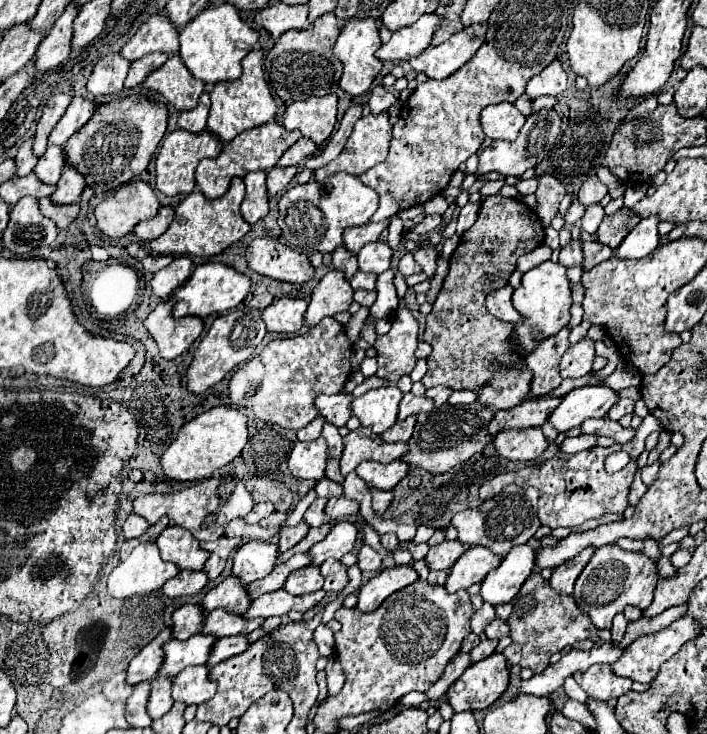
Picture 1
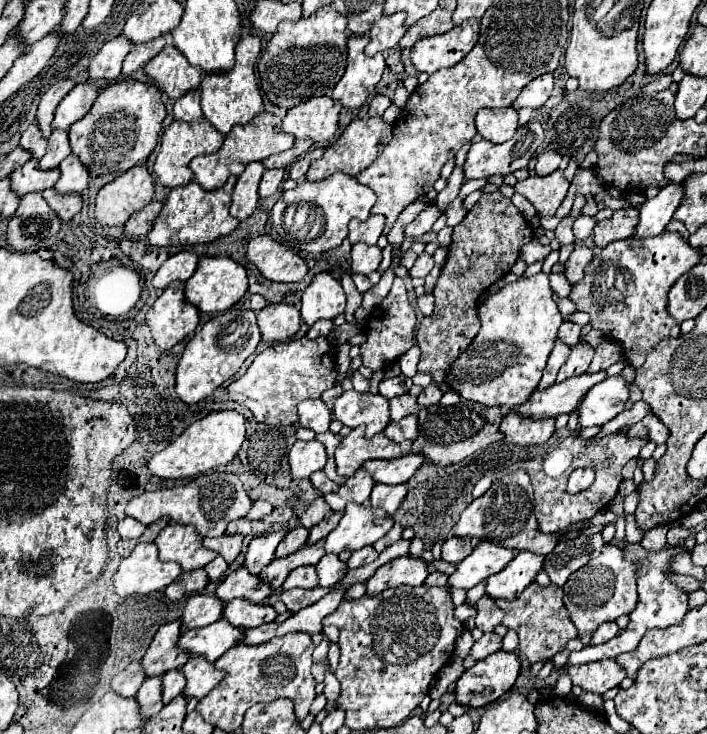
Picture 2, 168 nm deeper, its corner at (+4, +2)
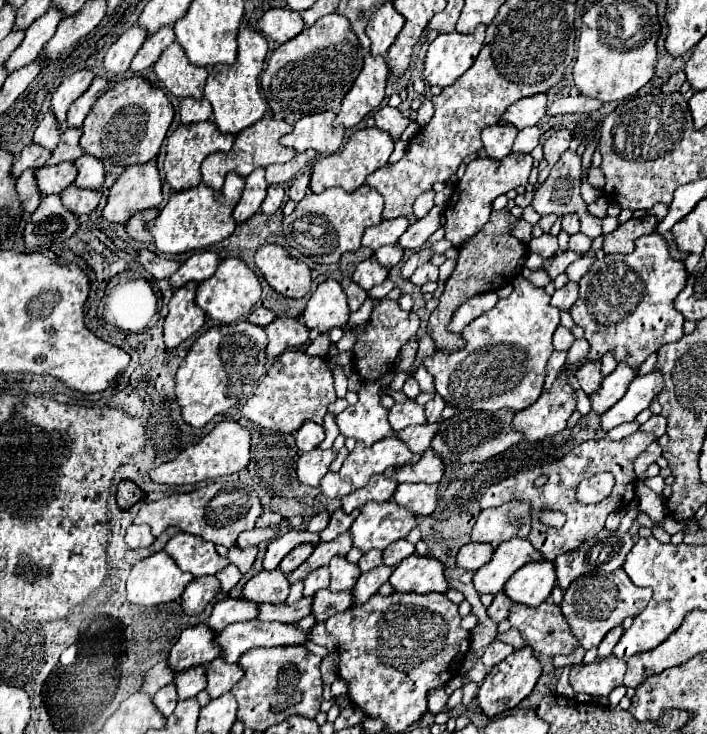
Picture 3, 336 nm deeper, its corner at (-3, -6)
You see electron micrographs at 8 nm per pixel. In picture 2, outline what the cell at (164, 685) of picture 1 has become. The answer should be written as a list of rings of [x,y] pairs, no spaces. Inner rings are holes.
[[[169,670],[163,676],[163,704],[169,704],[185,688],[185,674],[181,670]]]

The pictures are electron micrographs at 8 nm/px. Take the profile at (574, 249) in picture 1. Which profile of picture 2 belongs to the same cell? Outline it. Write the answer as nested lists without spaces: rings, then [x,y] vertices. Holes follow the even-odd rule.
[[[565,216],[565,218],[561,218],[559,226],[555,228],[555,238],[559,240],[559,244],[561,244],[561,246],[575,242],[575,238],[573,238],[573,232],[571,232],[571,224],[573,224],[573,220],[575,220],[575,218],[571,218],[571,216]]]

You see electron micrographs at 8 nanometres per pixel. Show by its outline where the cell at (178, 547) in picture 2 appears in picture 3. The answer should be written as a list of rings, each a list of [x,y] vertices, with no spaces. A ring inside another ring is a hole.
[[[178,532],[164,550],[182,572],[190,572],[196,578],[216,574],[218,570],[228,566],[228,558],[220,558],[212,542],[206,542],[194,534]]]

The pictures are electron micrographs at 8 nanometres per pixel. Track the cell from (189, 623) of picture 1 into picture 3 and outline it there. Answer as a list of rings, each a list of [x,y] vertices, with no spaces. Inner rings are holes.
[[[226,598],[214,604],[208,618],[208,628],[218,634],[220,630],[224,630],[224,626],[232,622],[244,622],[252,618],[256,618],[256,604],[242,598]]]

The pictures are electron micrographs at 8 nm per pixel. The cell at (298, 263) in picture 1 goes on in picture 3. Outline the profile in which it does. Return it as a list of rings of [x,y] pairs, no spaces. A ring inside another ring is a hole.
[[[264,244],[258,248],[254,260],[266,282],[276,292],[290,298],[302,298],[310,292],[310,268],[304,262],[292,258],[282,246]]]

